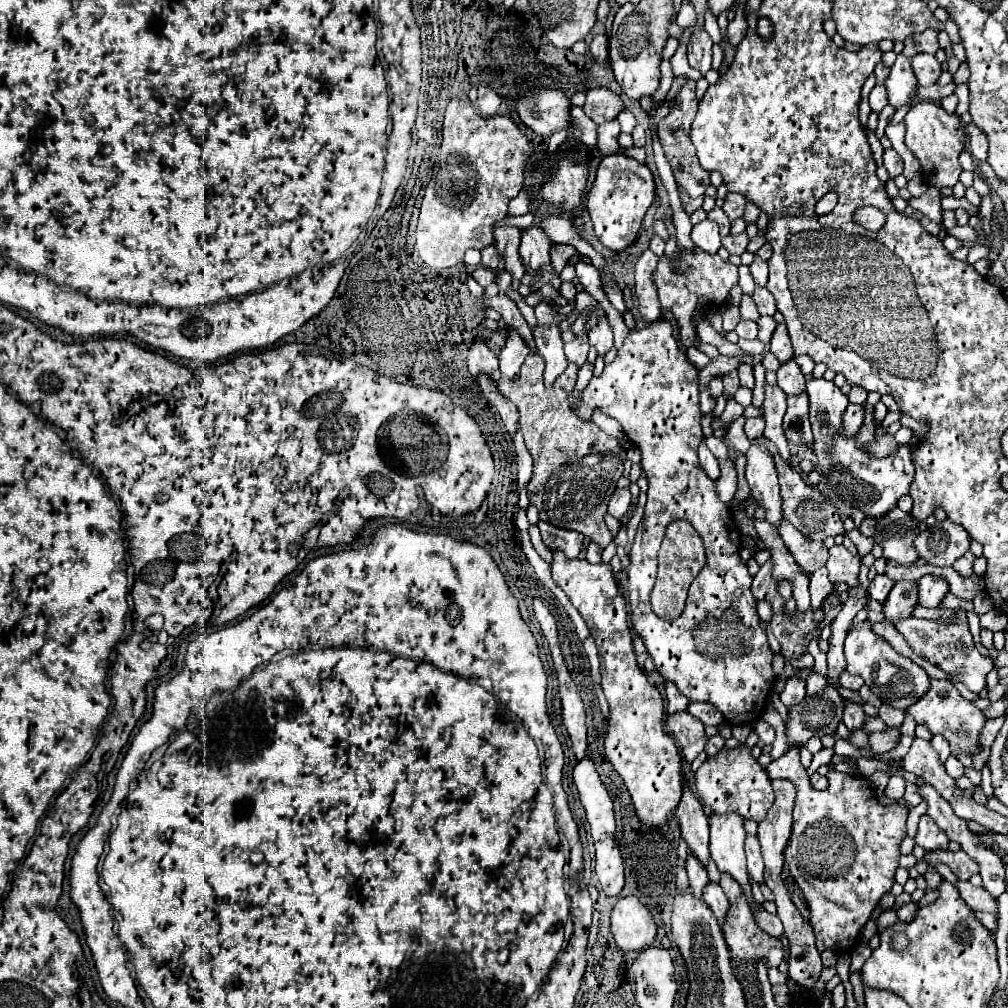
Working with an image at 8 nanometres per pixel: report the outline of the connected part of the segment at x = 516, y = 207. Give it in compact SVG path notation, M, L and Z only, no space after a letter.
M520 192L514 200L511 200L508 206L508 215L523 215L531 212L533 209L530 198L526 192Z

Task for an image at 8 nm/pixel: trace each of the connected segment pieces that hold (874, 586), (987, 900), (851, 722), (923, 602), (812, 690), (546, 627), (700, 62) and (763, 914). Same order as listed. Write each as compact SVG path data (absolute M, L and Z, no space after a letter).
M878 574L878 576L870 582L868 592L870 592L870 596L872 596L874 600L884 602L884 600L886 600L886 596L888 596L888 592L892 590L892 586L894 586L894 582L892 582L886 574Z
M958 882L956 884L962 898L966 900L966 904L976 910L976 912L990 912L990 914L998 914L998 904L996 898L990 896L984 888L976 888L970 882Z
M844 700L844 718L842 720L844 720L844 724L846 724L848 730L860 728L862 722L864 722L864 718L866 718L866 714L864 714L864 710L862 710L860 704L856 704L852 700Z
M926 574L918 580L918 604L920 606L936 608L940 600L946 596L946 592L948 592L948 584L942 578Z
M812 672L810 678L806 680L806 690L808 694L820 694L826 688L826 678L818 672Z
M534 598L534 614L536 614L536 620L540 622L540 628L544 634L558 634L554 616L548 612L548 608L538 598Z
M704 30L694 34L694 38L690 40L688 62L700 74L706 74L710 70L710 64L712 64L712 40Z
M760 908L760 910L756 912L754 920L756 920L756 924L758 924L760 928L764 928L768 934L780 938L780 934L782 934L782 922L778 922L778 916L772 916L772 914L768 914L764 908Z

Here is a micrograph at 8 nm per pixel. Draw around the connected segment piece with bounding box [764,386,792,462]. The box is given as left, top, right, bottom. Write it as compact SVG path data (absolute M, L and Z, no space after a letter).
M766 386L766 398L764 398L764 420L766 420L766 430L764 436L770 438L776 448L778 454L782 456L782 460L790 462L792 454L788 448L788 442L782 434L782 416L786 410L786 394L782 394L782 390L778 386Z

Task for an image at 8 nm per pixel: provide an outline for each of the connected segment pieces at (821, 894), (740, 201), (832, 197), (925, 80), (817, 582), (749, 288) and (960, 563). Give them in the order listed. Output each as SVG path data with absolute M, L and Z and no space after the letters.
M797 747L791 748L786 756L772 760L766 770L770 779L788 778L798 790L792 838L784 850L784 860L812 912L816 948L820 952L824 948L834 948L840 954L850 952L870 912L894 884L908 812L898 804L882 806L868 778L862 774L852 776L830 770L830 786L826 790L812 788L806 769L800 764Z
M728 192L726 198L724 198L724 204L722 204L722 210L726 212L726 216L730 220L736 220L744 214L744 204L746 204L746 198L742 194L736 194L736 192Z
M828 192L826 196L822 196L818 200L818 204L816 204L816 216L822 216L822 214L832 212L834 206L836 206L836 202L838 202L838 194L836 192Z
M916 54L910 58L910 64L914 68L914 74L916 74L916 80L920 86L930 86L938 80L942 68L940 68L940 62L930 56L930 54Z
M821 567L810 576L809 591L811 597L811 608L818 609L825 597L833 591L833 584L828 578L826 567Z
M738 266L738 274L740 274L740 288L744 290L744 294L752 294L754 292L754 280L750 274L748 266Z
M968 550L962 558L958 558L956 562L954 562L954 570L960 574L960 576L970 576L972 574L972 566L974 566L974 560L976 560L976 556Z

